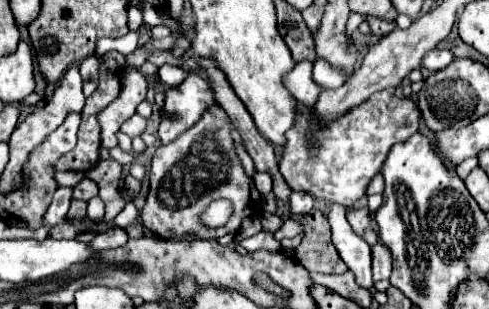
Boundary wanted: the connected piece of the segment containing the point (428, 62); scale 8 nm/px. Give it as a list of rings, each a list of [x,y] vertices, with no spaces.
[[[431,49],[427,51],[427,55],[423,57],[421,65],[429,71],[441,71],[443,67],[447,67],[453,61],[453,53],[447,49]]]

